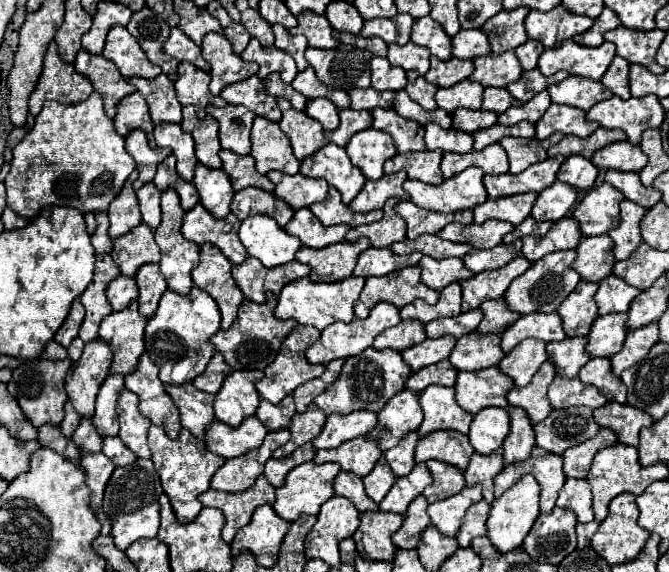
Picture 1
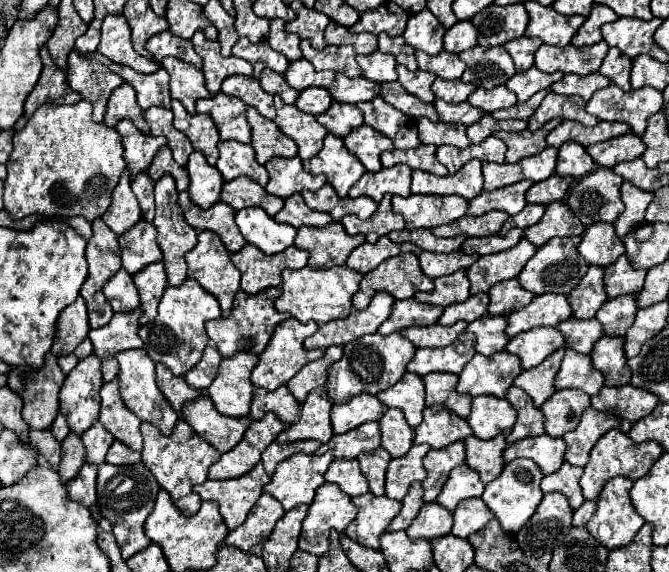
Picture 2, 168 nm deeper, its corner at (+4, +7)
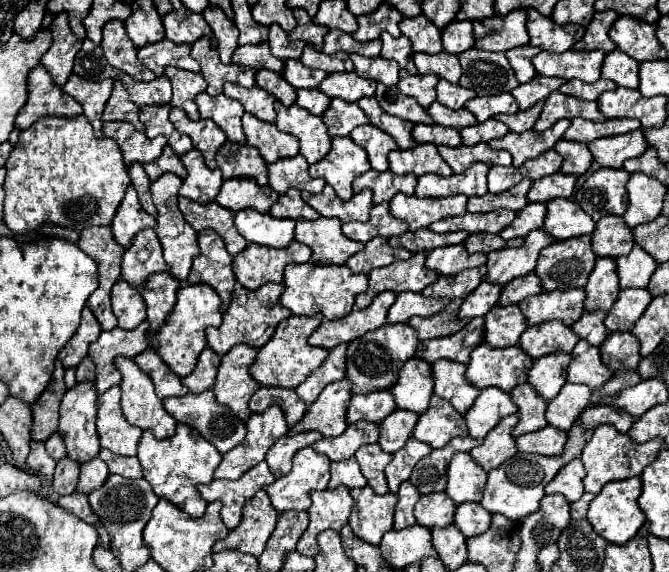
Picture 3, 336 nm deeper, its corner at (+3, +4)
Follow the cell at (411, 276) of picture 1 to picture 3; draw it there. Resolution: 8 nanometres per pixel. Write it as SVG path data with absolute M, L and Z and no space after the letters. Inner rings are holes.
M417 252L409 260L397 260L385 268L375 268L369 272L369 290L355 298L357 308L367 308L379 292L391 290L395 294L411 290L421 292L429 284L433 284L439 274L425 266L427 252Z

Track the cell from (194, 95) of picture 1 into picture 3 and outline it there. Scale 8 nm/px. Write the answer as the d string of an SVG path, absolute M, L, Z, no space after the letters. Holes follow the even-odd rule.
M167 68L165 76L173 84L173 98L169 104L185 110L191 120L199 120L195 96L205 92L205 88L207 88L207 82L203 80L203 76L195 74L195 72L185 72L179 68Z

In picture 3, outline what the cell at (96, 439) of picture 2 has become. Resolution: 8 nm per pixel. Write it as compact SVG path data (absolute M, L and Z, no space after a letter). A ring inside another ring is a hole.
M93 458L91 462L81 464L81 476L79 476L79 484L77 484L77 492L79 494L91 494L93 490L101 488L105 484L109 476L107 464L99 458Z

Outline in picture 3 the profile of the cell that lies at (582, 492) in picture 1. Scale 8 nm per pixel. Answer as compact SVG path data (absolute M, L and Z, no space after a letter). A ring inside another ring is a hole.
M575 458L567 466L563 466L563 470L559 470L555 480L551 480L545 486L545 494L563 494L569 502L575 502L585 492L583 478L585 478L585 466L579 458Z

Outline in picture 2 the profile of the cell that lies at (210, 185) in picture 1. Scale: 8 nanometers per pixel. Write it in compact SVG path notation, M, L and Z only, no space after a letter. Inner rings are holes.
M194 151L188 159L188 165L186 165L186 171L190 175L190 187L188 187L188 195L190 199L202 207L202 209L208 209L210 205L218 203L220 201L220 191L224 187L224 179L222 179L222 173L208 165L204 155Z

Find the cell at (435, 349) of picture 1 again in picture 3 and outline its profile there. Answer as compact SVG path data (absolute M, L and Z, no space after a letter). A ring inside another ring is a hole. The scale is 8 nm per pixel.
M455 298L451 300L445 310L441 310L439 314L435 314L435 318L421 318L421 316L415 316L409 320L409 324L417 330L419 334L419 340L431 340L431 338L443 338L443 336L449 336L449 334L455 334L459 332L469 320L467 318L457 318L457 310L461 306L461 298Z

